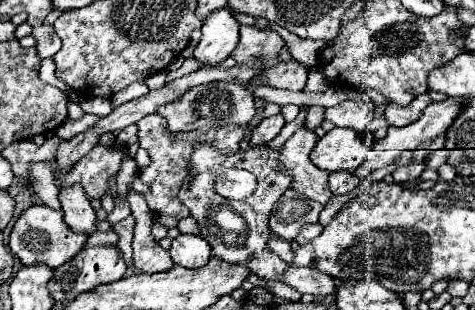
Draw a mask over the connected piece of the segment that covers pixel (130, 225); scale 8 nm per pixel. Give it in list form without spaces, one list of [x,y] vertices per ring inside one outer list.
[[[127,217],[123,221],[113,225],[114,231],[119,235],[117,247],[127,266],[133,265],[132,260],[132,240],[134,234],[135,219]]]

